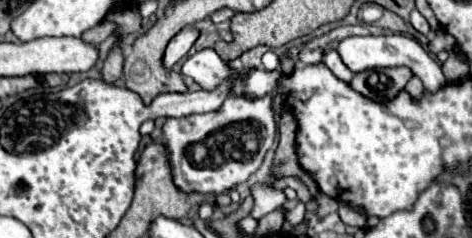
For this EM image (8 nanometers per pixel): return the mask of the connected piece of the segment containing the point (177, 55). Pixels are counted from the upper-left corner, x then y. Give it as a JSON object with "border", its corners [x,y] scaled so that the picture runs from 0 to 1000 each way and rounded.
{"border":[[[392,113],[388,130],[379,130],[362,164],[358,197],[350,206],[350,248],[345,248],[350,282],[367,282],[375,256],[383,256],[400,223],[400,206],[413,189],[417,155],[422,155],[422,130],[413,113]]]}

